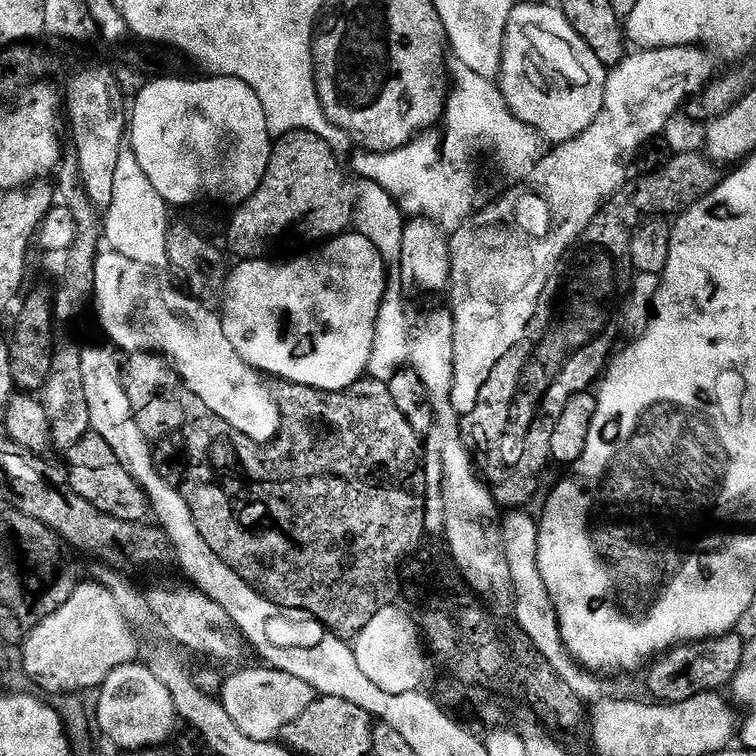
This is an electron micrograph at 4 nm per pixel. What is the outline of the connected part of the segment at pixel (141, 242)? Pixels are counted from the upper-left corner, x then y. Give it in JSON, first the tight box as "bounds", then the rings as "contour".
{"bounds":[102,151,170,266],"contour":[[[121,151],[116,174],[118,179],[113,184],[113,200],[102,216],[102,232],[106,237],[107,247],[134,262],[153,266],[167,265],[170,217],[164,200],[146,178],[142,166],[138,166],[132,151]]]}

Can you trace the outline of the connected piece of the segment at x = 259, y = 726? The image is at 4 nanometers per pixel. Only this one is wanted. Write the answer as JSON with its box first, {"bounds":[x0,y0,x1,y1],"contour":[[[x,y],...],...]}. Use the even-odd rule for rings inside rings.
{"bounds":[218,664,314,740],"contour":[[[261,664],[238,670],[223,679],[218,696],[234,724],[255,740],[275,739],[285,724],[296,718],[314,698],[311,685],[299,676]]]}

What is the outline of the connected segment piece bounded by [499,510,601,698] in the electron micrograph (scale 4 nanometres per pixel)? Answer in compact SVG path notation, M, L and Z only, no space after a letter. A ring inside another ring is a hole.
M508 510L503 513L502 519L499 521L501 546L504 551L506 565L510 570L510 582L513 588L513 602L511 607L511 615L516 615L516 624L524 631L524 636L531 647L538 650L538 654L542 654L542 658L546 658L546 662L550 662L552 669L558 674L558 678L562 678L562 682L566 682L566 686L570 690L574 690L574 694L581 698L587 696L601 695L599 675L593 674L589 669L580 667L575 660L569 656L568 651L564 649L564 643L560 637L558 630L558 622L556 621L556 611L550 602L550 594L546 594L546 582L542 582L542 574L538 574L538 558L536 551L538 550L538 530L536 529L538 520L535 515L527 516L524 510Z

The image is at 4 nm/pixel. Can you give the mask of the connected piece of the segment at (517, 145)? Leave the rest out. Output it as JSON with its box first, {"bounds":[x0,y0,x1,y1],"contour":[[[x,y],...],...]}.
{"bounds":[350,58,542,234],"contour":[[[455,58],[449,61],[448,74],[451,86],[445,99],[440,142],[434,132],[424,132],[402,147],[382,152],[353,149],[350,159],[356,163],[357,175],[387,190],[403,215],[430,217],[440,229],[451,234],[478,206],[478,184],[472,174],[472,160],[462,154],[470,154],[474,147],[486,148],[492,143],[501,170],[514,180],[525,175],[540,159],[542,140],[535,129],[515,116],[491,77],[475,73]]]}

